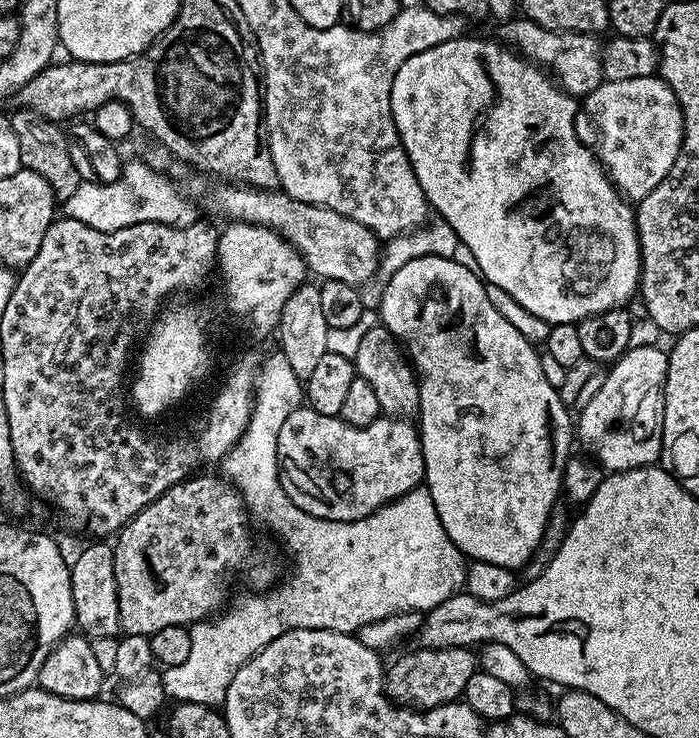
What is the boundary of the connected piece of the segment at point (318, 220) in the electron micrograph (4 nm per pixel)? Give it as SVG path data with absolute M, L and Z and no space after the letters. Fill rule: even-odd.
M224 182L212 192L212 200L216 208L225 216L225 221L241 224L256 224L259 228L272 228L283 240L288 241L304 258L305 269L321 281L337 280L347 284L364 286L369 283L379 264L381 241L362 222L354 222L354 218L346 218L326 206L314 206L310 202L298 202L290 198L282 190L267 188L250 188L243 184Z

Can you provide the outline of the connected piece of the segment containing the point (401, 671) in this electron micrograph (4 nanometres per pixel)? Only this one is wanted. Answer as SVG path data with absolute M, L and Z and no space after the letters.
M417 647L416 652L408 652L400 656L396 664L389 663L384 674L384 691L393 702L423 710L426 708L437 708L443 704L450 704L459 701L466 690L466 682L470 674L478 671L478 656L472 648L421 648Z

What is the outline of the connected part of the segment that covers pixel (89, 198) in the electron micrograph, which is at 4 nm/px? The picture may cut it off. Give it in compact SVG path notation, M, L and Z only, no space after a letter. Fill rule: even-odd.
M147 162L123 165L118 179L109 184L81 182L78 190L63 201L62 208L67 219L86 222L86 226L94 226L94 230L113 232L126 226L134 226L142 222L158 222L174 224L177 228L185 228L187 224L197 223L196 208L164 177L163 171L157 170Z

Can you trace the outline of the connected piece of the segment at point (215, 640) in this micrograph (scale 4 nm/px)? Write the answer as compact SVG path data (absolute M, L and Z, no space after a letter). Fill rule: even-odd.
M273 350L265 360L261 359L258 364L258 371L256 374L256 395L252 397L250 422L246 426L242 438L238 438L238 442L224 455L222 461L222 467L224 467L224 472L222 471L223 479L227 480L228 483L239 492L241 498L244 499L244 507L248 509L249 517L251 517L257 525L260 523L262 527L269 528L269 530L284 543L285 550L292 555L292 577L290 577L285 584L280 584L277 588L272 588L269 592L262 593L261 596L240 596L236 601L233 599L231 601L231 604L233 603L232 609L230 609L230 604L230 607L223 614L217 615L215 618L200 620L196 624L191 625L190 654L187 655L186 662L183 662L181 665L165 667L162 672L164 690L169 701L200 703L211 706L223 705L224 699L226 698L226 690L230 686L234 674L238 674L238 670L242 665L247 664L250 658L254 658L266 646L270 646L270 642L274 642L274 638L282 638L282 634L286 634L290 630L309 628L310 630L334 630L335 632L350 632L354 634L360 627L365 626L366 623L378 622L379 619L388 618L399 612L420 612L427 614L434 606L446 602L446 598L455 596L457 592L465 587L465 580L468 572L466 558L458 550L458 546L454 546L454 542L450 542L446 530L442 530L442 521L438 518L438 510L434 510L434 498L430 498L427 487L421 486L418 488L411 488L405 496L400 496L396 500L391 500L389 504L384 504L377 512L372 512L369 516L362 518L361 520L323 520L317 516L311 516L309 512L303 512L298 506L294 506L294 502L290 502L290 498L286 494L286 490L280 481L278 434L282 431L282 426L285 424L286 418L290 418L290 414L294 414L294 410L298 410L302 407L302 401L304 399L304 384L298 382L293 367L287 364L284 353L279 350Z

